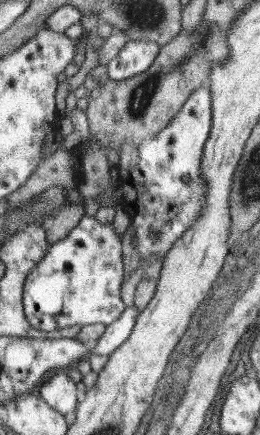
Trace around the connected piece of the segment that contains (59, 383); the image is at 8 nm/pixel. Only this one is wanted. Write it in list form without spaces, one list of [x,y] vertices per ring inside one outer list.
[[[66,371],[52,373],[37,389],[41,397],[57,411],[71,417],[76,414],[79,398],[77,384],[67,376]]]

